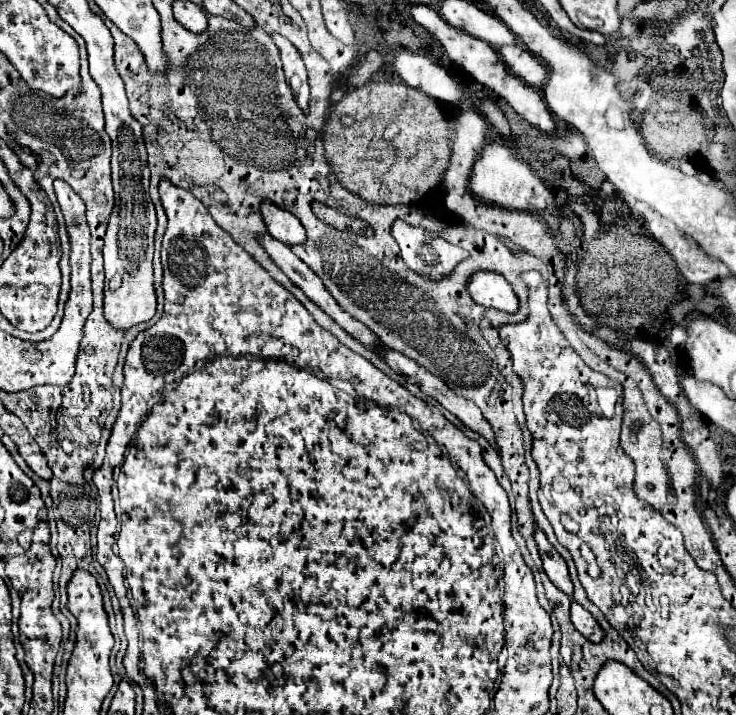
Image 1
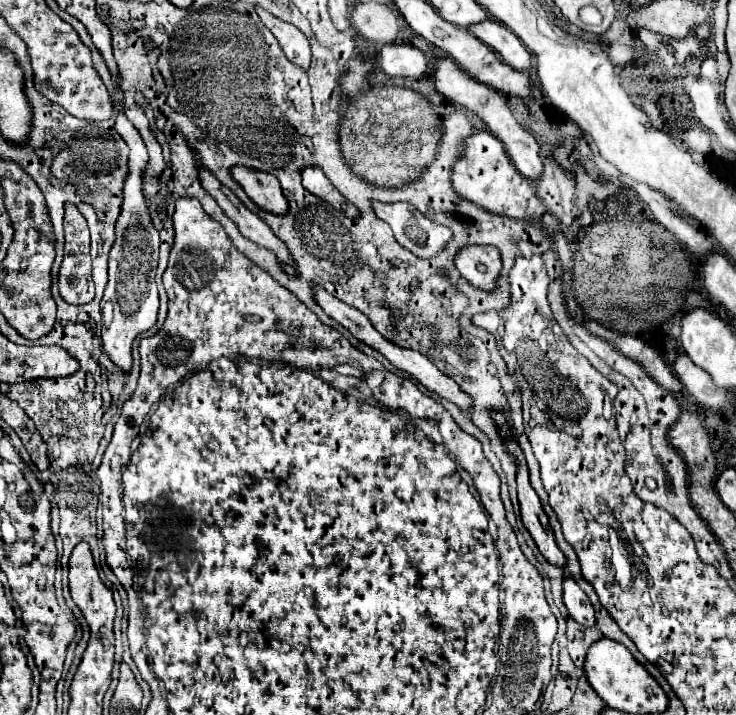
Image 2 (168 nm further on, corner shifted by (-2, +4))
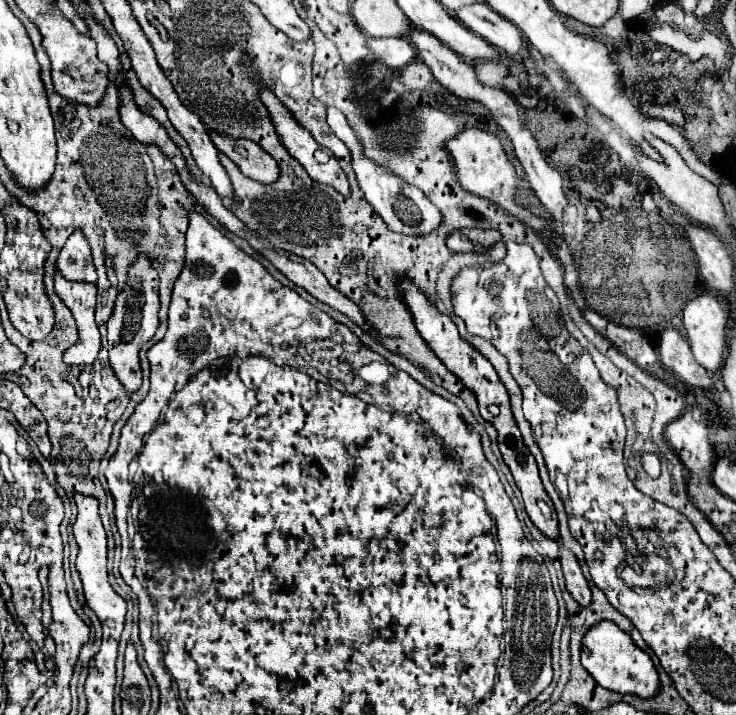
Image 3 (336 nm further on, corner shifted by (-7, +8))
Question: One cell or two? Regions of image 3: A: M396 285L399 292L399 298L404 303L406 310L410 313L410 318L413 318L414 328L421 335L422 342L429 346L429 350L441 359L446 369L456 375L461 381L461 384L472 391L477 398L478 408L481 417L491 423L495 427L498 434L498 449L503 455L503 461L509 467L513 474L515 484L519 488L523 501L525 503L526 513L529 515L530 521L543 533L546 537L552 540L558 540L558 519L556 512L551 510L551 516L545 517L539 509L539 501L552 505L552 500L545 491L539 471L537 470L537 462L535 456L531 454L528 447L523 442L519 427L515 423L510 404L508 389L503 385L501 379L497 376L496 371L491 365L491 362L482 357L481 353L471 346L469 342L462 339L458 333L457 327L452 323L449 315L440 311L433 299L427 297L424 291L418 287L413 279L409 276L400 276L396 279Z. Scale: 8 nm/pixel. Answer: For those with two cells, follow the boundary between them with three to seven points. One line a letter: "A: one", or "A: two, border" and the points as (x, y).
A: one

